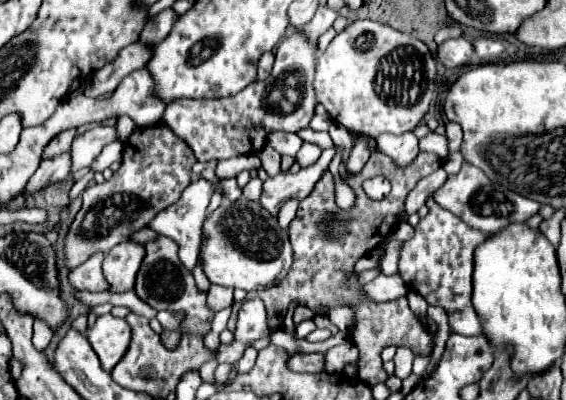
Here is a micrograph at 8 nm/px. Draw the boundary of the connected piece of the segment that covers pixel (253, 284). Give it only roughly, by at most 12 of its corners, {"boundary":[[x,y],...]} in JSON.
{"boundary":[[241,198],[207,216],[213,284],[277,286],[293,264],[287,230]]}

